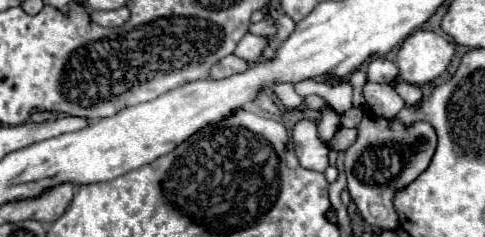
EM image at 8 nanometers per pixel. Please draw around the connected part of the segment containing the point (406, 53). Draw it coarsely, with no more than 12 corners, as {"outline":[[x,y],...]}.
{"outline":[[417,30],[397,52],[399,78],[427,84],[455,54],[443,36]]}

